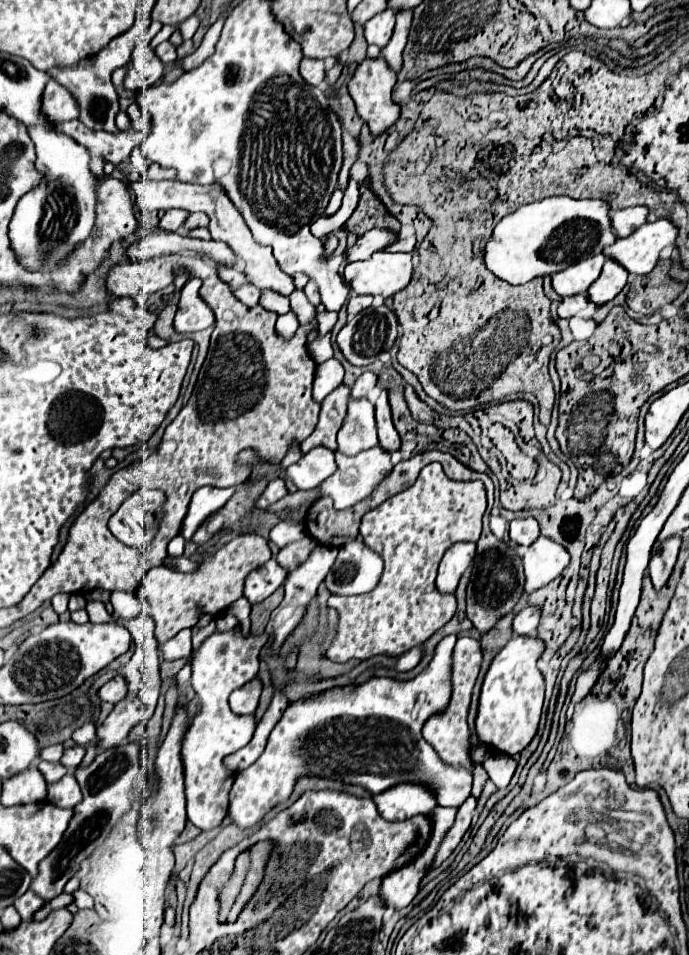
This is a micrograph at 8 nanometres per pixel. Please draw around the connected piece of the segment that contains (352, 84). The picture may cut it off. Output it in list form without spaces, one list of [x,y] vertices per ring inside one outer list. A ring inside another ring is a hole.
[[[383,57],[361,61],[359,67],[355,69],[351,81],[347,83],[349,95],[353,97],[353,101],[357,105],[357,113],[369,125],[373,135],[379,135],[379,133],[387,131],[399,117],[399,105],[395,105],[391,101],[391,91],[393,91],[395,83],[397,83],[397,75],[389,69],[389,65],[387,65],[387,61]]]

